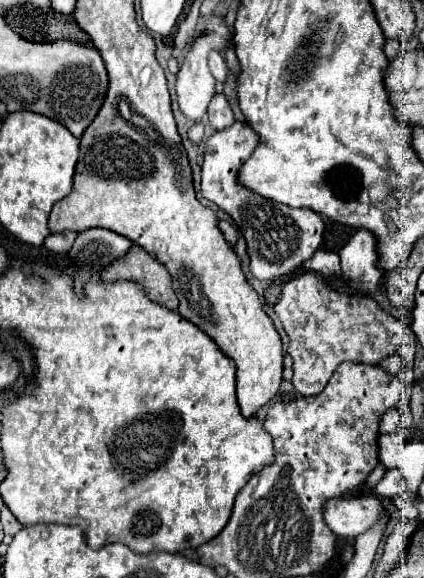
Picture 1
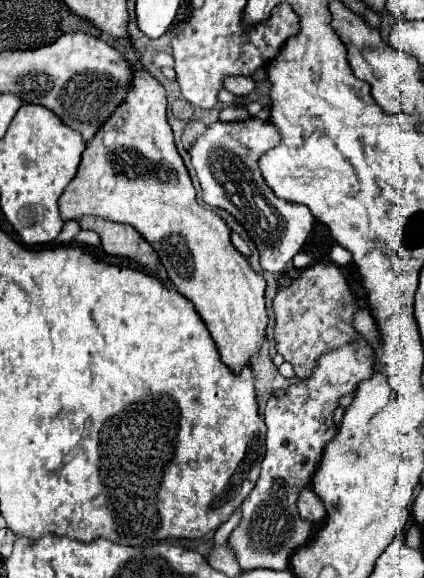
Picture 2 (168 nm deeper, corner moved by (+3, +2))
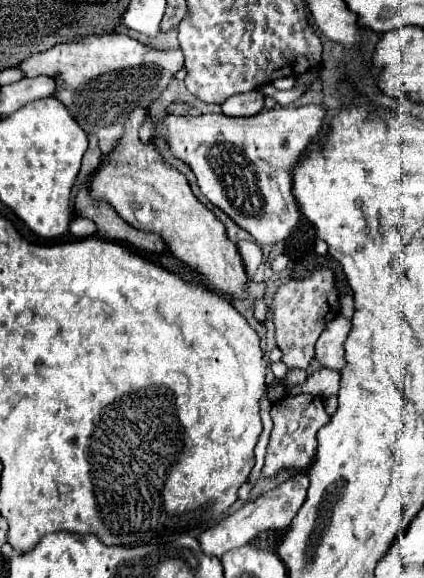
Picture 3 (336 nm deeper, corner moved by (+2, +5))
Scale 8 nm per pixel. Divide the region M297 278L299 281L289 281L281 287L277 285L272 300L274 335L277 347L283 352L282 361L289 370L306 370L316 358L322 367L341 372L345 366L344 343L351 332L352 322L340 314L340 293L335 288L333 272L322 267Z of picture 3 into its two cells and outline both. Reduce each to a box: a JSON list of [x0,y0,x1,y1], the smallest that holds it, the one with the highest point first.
[[272,267,340,370],[315,314,352,372]]

